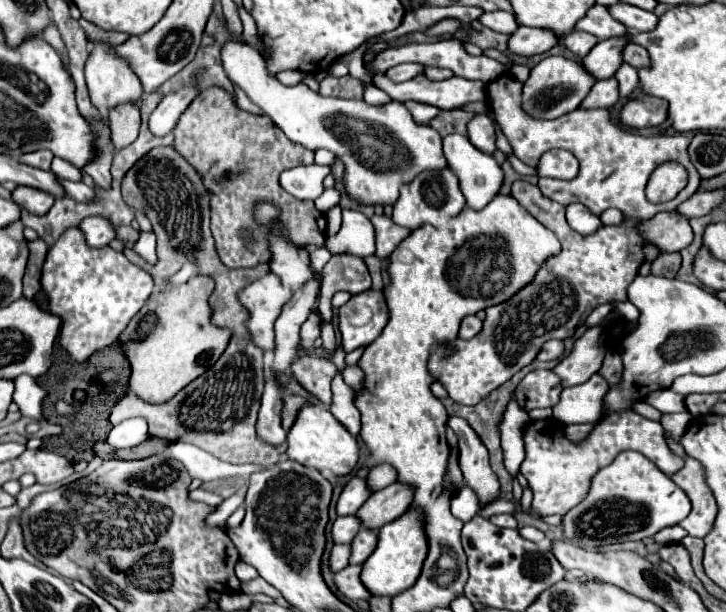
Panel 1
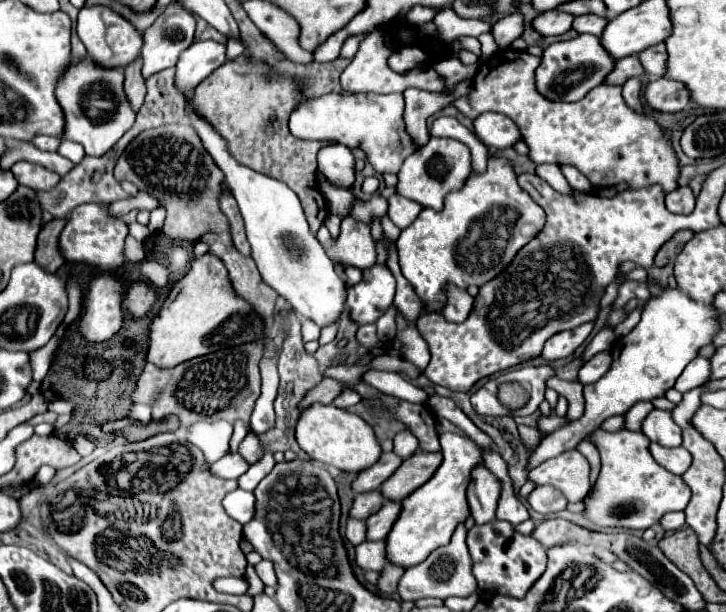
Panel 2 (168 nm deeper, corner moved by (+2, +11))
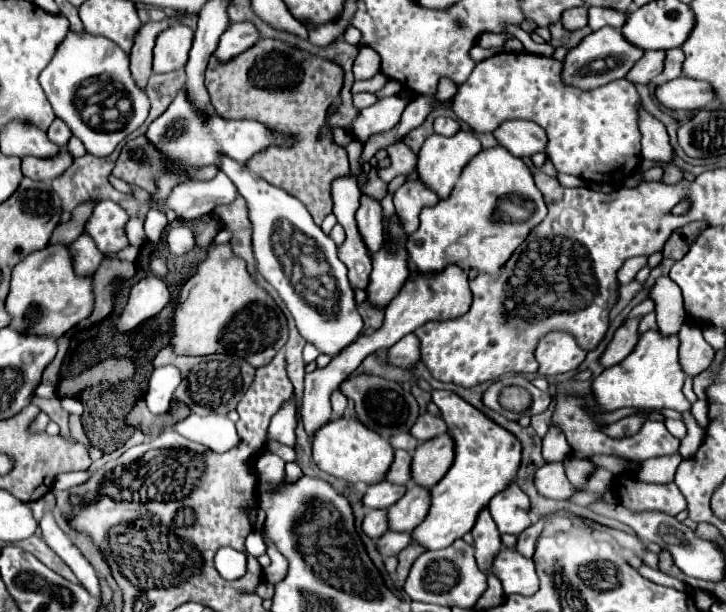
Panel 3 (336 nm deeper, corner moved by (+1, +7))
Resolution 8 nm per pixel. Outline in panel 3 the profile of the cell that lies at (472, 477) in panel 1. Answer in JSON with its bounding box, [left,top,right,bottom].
[471,510,501,572]

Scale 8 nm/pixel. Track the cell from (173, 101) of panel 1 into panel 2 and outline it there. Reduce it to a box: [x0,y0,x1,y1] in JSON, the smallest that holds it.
[176,40,224,92]

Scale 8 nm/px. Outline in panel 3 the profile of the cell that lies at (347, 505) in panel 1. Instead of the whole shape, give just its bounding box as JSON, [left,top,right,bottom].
[387,450,411,484]

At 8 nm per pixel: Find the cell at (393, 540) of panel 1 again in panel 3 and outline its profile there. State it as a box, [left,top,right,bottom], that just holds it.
[411,388,523,550]

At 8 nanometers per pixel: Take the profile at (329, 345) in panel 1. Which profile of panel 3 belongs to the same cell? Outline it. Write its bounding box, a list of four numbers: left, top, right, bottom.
[331,390,347,418]

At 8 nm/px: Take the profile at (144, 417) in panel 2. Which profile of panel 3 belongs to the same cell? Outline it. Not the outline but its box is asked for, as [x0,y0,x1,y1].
[145,366,181,414]

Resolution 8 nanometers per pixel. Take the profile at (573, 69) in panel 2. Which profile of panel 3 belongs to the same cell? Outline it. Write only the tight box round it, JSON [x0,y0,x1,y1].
[563,26,645,90]

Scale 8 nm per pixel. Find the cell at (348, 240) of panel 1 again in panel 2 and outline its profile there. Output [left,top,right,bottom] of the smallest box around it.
[348,192,388,226]

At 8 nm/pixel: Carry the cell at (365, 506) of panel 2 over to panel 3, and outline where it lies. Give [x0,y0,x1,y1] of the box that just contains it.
[363,482,407,510]

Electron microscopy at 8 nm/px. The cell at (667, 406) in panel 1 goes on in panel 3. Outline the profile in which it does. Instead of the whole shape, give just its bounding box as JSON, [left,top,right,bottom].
[691,400,709,430]

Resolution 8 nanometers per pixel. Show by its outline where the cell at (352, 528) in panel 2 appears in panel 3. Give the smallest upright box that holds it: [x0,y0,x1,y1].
[363,510,389,538]

